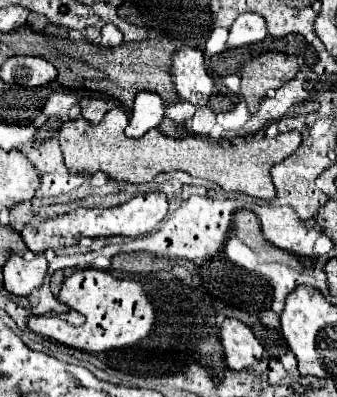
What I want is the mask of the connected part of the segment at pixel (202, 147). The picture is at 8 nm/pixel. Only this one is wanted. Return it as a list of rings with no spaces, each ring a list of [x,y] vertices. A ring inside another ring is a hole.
[[[112,108],[106,112],[100,124],[90,124],[84,118],[68,120],[58,132],[58,140],[64,154],[64,164],[68,170],[78,172],[98,172],[102,170],[112,180],[124,180],[132,184],[146,184],[162,172],[182,170],[192,176],[216,182],[226,192],[242,192],[252,198],[274,200],[274,184],[270,180],[270,168],[282,162],[286,156],[296,152],[300,146],[300,132],[282,132],[276,138],[238,138],[238,142],[220,144],[204,136],[170,138],[158,128],[146,132],[140,138],[128,138],[124,134],[126,114],[122,108]]]

